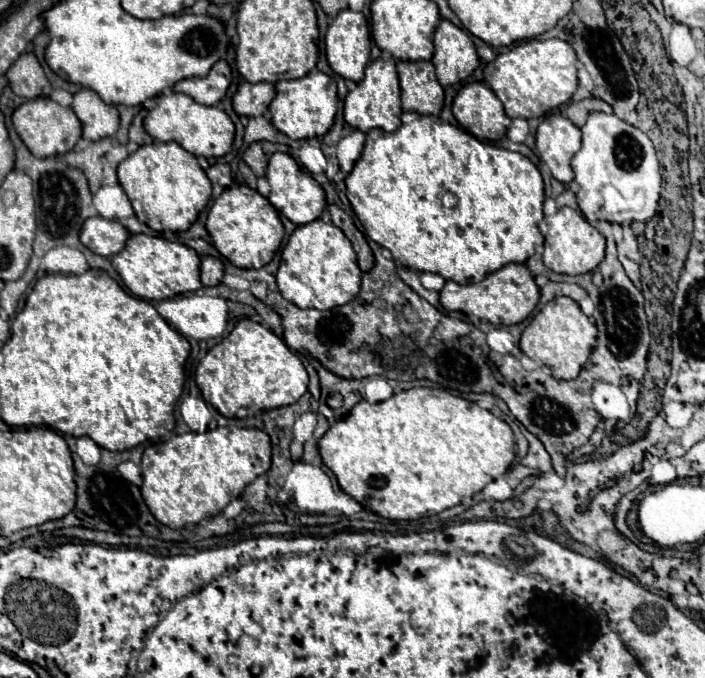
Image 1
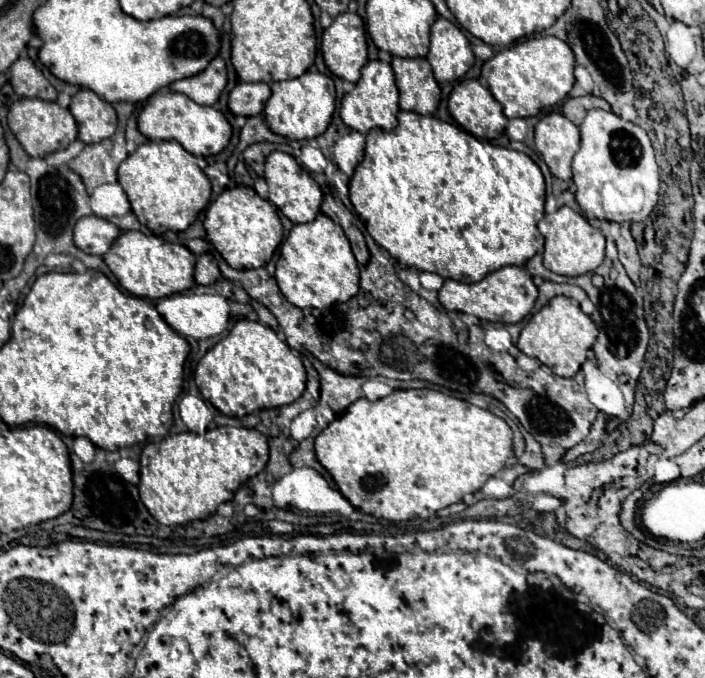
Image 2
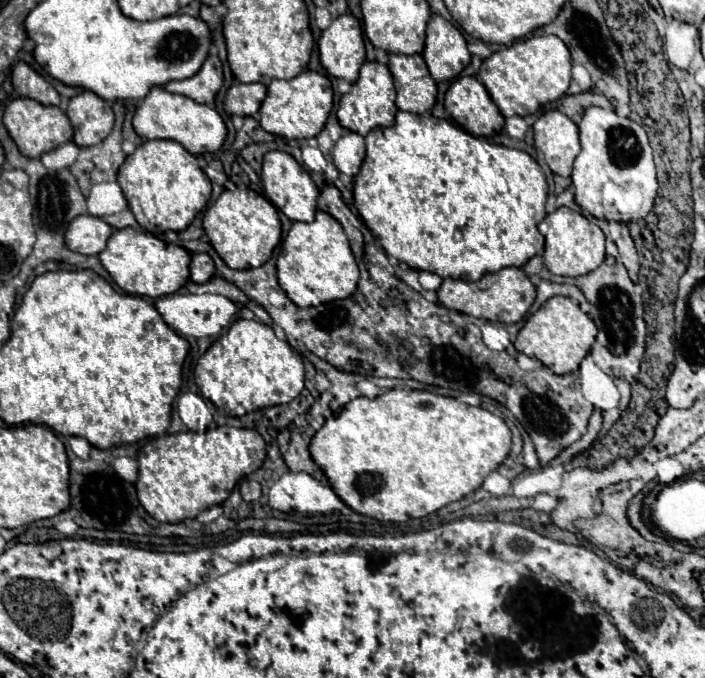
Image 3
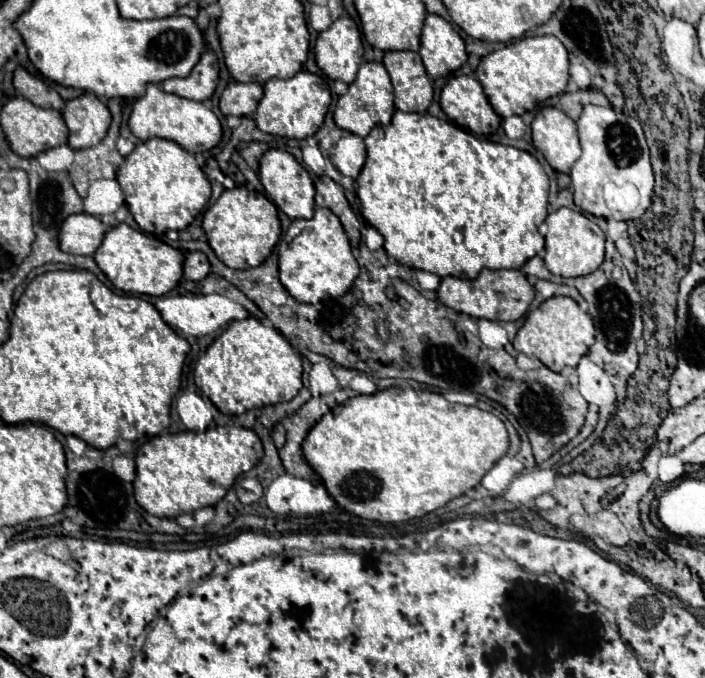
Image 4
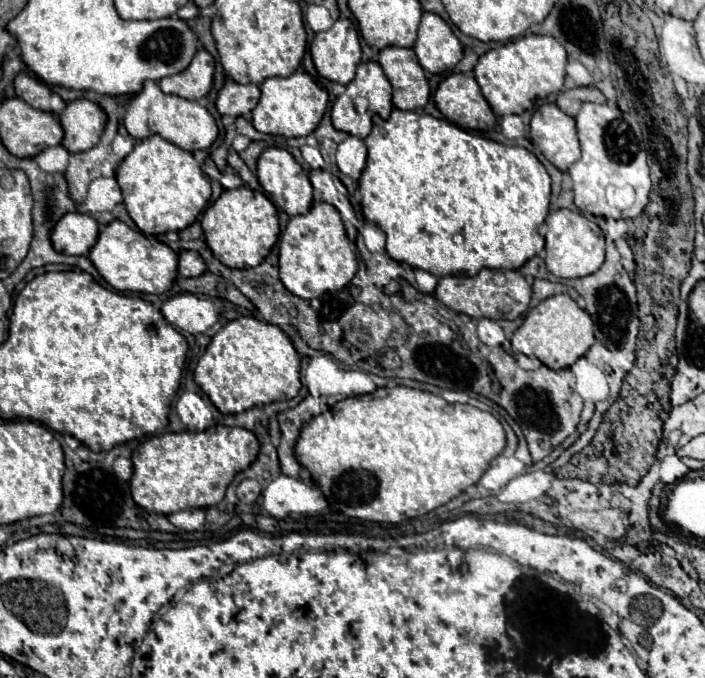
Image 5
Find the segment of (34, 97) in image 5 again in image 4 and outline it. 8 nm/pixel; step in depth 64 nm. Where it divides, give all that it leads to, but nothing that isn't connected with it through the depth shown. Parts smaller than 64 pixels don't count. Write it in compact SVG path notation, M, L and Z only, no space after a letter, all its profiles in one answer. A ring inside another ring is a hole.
M18 68L14 72L14 88L16 88L18 96L30 100L34 106L52 108L52 110L64 108L64 100L58 96L58 92L52 90L42 78L32 76L24 68Z

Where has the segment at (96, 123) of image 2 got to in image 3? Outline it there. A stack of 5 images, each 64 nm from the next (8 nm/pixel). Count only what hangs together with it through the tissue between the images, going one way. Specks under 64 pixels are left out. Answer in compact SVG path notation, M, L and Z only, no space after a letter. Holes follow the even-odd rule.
M88 90L70 100L66 114L74 128L72 142L80 148L100 144L114 124L114 112L110 102Z

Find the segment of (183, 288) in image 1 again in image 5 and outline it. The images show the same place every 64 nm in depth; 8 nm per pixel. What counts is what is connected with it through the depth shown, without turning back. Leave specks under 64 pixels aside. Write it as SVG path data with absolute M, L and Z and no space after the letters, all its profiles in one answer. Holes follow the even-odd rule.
M114 220L100 228L98 240L88 252L90 262L96 266L100 276L120 292L150 292L162 294L172 286L176 278L176 252L156 238L148 238L138 230L128 228L124 222Z

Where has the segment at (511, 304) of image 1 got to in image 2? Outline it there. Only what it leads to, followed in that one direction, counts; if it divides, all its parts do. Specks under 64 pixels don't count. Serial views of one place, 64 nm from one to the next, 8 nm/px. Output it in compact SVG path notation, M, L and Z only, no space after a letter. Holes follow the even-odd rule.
M504 266L474 284L446 280L438 292L438 300L446 310L472 314L480 320L488 320L488 322L496 322L496 324L520 322L534 308L536 296L538 296L538 290L532 282L532 276L520 266Z

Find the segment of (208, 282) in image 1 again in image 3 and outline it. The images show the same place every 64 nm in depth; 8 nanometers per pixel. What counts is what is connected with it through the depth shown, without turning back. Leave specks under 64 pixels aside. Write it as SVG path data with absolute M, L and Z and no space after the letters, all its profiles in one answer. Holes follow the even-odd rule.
M192 254L192 260L190 260L190 280L192 282L208 282L210 276L214 274L214 262L208 254Z

